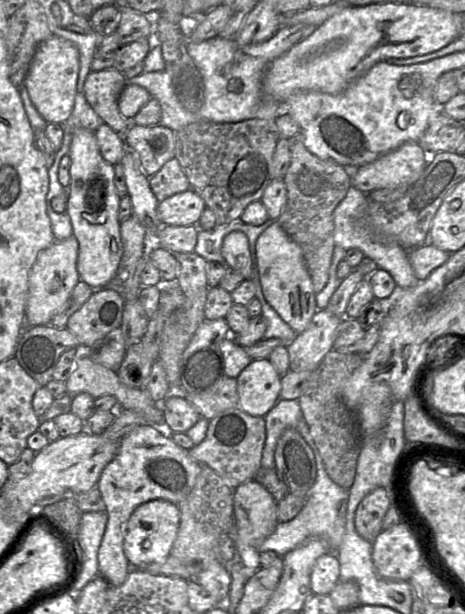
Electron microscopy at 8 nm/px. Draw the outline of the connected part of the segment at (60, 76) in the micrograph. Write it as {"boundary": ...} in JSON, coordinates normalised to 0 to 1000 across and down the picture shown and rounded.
{"boundary":[[[114,55],[82,73],[49,138],[80,182],[101,200],[135,202],[151,191],[168,151],[168,121],[170,83],[159,70]]]}

